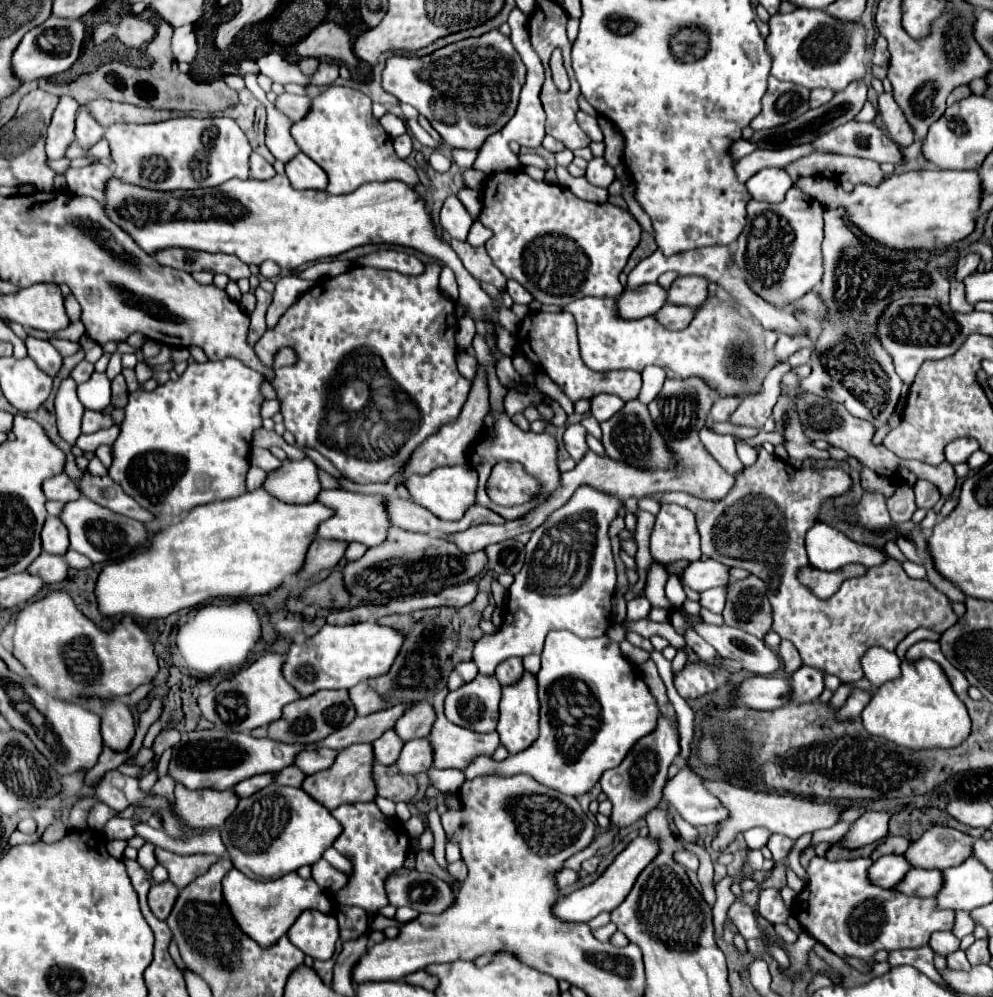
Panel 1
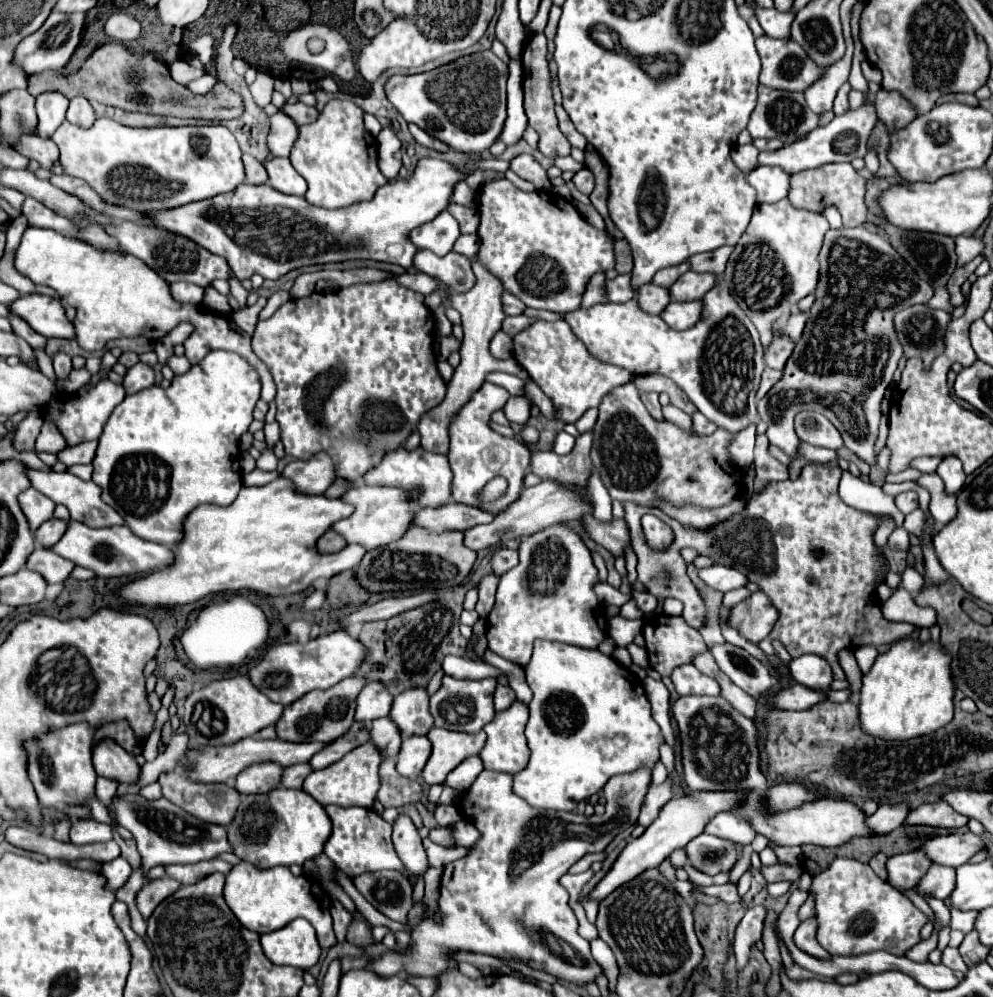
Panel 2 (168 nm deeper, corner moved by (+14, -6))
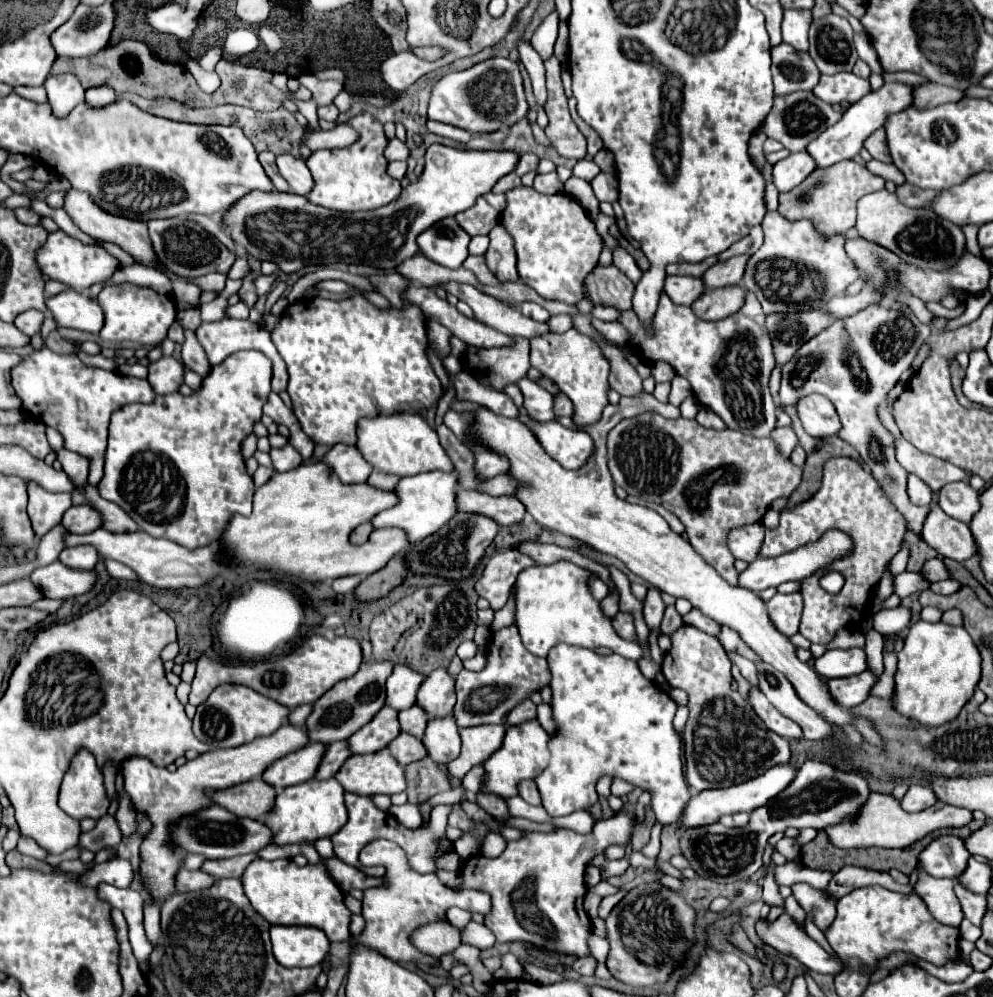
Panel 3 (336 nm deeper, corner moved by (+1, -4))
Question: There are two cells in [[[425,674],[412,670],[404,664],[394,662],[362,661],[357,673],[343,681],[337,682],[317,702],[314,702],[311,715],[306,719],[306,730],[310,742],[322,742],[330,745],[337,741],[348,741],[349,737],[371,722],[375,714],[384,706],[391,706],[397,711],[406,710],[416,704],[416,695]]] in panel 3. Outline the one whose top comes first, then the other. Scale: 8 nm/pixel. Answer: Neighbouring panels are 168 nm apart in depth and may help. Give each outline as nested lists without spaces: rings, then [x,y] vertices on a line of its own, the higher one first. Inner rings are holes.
[[[362,661],[357,673],[337,682],[317,702],[306,719],[306,730],[310,742],[330,745],[337,741],[348,741],[349,737],[371,722],[375,714],[386,706],[386,681],[394,670],[394,662]]]
[[[394,665],[394,670],[386,681],[386,705],[394,710],[402,711],[416,704],[417,691],[425,677],[425,674],[412,670],[410,666]]]

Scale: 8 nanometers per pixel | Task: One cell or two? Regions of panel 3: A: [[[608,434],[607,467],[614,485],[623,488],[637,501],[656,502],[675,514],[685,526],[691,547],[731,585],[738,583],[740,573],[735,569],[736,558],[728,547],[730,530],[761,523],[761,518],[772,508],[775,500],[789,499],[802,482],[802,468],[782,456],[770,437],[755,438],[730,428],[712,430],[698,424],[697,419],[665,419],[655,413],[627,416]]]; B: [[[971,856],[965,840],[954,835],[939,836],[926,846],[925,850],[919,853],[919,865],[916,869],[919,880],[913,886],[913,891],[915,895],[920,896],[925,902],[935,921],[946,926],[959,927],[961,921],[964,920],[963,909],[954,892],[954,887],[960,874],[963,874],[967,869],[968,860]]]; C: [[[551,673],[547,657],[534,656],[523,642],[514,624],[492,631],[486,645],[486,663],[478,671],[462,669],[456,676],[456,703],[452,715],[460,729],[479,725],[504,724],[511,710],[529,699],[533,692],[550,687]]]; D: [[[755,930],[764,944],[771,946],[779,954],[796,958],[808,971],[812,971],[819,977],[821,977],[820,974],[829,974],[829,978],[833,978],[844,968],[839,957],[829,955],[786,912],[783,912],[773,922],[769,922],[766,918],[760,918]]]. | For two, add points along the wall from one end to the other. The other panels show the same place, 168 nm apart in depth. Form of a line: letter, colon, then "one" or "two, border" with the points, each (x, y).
A: one
B: two, border (919, 863), (932, 876), (950, 877), (956, 880)
C: one
D: one

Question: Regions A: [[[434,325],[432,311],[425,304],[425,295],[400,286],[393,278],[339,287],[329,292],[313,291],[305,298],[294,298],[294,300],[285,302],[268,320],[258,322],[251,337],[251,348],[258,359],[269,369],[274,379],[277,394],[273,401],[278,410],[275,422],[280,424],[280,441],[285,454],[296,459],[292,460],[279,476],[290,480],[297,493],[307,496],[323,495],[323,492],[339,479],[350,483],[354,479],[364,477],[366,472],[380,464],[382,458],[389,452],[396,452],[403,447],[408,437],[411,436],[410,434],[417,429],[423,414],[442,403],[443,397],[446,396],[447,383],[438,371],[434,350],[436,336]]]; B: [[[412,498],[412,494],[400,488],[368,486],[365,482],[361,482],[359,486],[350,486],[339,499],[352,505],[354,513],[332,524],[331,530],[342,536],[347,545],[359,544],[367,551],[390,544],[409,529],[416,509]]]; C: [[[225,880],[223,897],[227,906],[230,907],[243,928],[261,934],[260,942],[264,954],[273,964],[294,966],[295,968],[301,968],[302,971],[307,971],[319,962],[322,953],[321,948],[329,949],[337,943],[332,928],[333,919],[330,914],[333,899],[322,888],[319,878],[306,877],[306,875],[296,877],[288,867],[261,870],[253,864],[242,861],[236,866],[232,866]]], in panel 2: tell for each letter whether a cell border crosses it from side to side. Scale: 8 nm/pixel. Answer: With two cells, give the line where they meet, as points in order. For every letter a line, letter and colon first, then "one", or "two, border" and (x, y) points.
A: two, border (296, 459), (307, 460), (319, 452), (324, 452), (332, 461), (338, 479)
B: one
C: two, border (261, 935), (264, 932), (282, 927), (292, 919), (301, 917), (313, 928), (321, 947)

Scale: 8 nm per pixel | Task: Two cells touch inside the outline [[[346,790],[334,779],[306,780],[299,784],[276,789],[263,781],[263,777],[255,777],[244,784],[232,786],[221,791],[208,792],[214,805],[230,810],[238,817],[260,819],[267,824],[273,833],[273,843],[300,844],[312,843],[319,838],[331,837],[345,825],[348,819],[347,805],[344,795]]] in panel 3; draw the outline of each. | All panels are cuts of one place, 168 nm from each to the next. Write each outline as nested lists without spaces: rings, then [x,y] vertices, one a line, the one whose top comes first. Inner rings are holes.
[[[255,777],[244,784],[232,786],[221,791],[208,792],[214,805],[230,810],[238,817],[262,819],[268,816],[276,799],[276,789]]]
[[[313,777],[311,780],[276,791],[272,810],[268,811],[268,816],[264,816],[261,820],[271,828],[273,843],[276,845],[312,843],[319,838],[331,837],[348,819],[345,793],[346,790],[334,777],[328,780]]]

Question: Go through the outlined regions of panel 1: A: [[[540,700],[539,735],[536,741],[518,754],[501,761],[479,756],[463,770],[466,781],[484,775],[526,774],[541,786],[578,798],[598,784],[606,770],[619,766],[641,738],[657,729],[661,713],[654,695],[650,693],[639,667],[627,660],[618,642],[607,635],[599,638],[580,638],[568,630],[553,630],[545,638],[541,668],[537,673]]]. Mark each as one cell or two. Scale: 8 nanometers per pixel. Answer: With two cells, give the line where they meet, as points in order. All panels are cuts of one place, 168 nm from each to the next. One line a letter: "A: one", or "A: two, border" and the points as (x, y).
A: one

